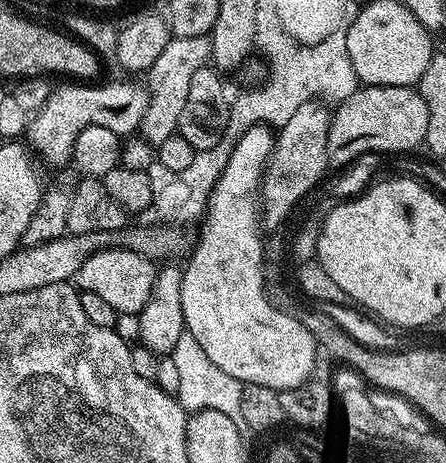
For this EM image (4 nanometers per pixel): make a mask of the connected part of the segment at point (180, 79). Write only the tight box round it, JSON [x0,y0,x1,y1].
[141,35,211,145]

